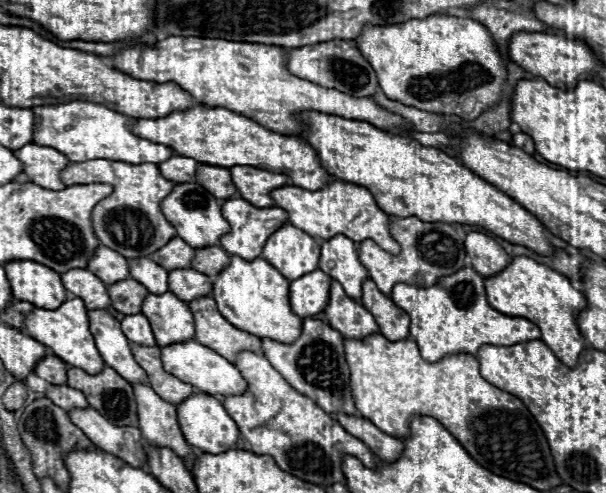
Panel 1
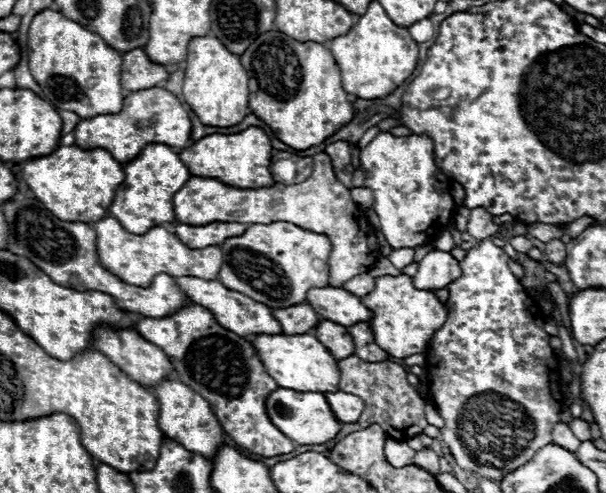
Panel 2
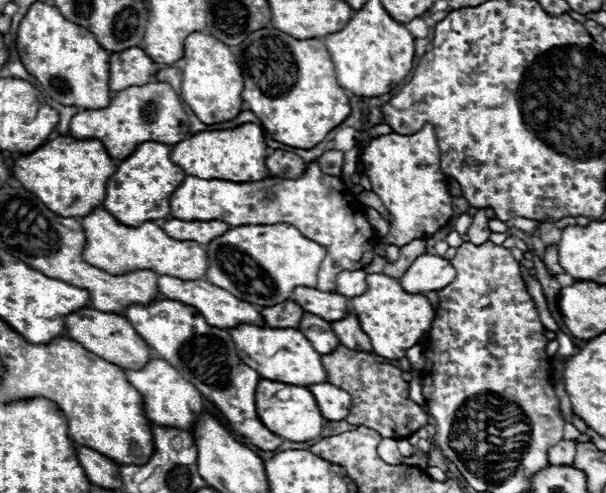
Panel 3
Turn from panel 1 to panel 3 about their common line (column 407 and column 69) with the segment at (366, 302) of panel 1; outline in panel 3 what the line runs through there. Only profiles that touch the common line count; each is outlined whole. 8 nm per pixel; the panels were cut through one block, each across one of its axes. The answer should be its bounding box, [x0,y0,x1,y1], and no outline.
[64,308,152,368]

